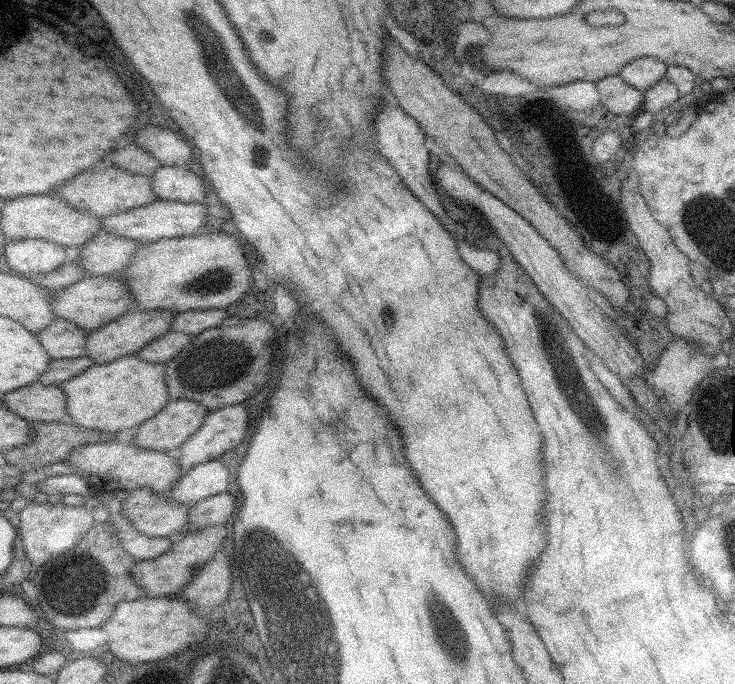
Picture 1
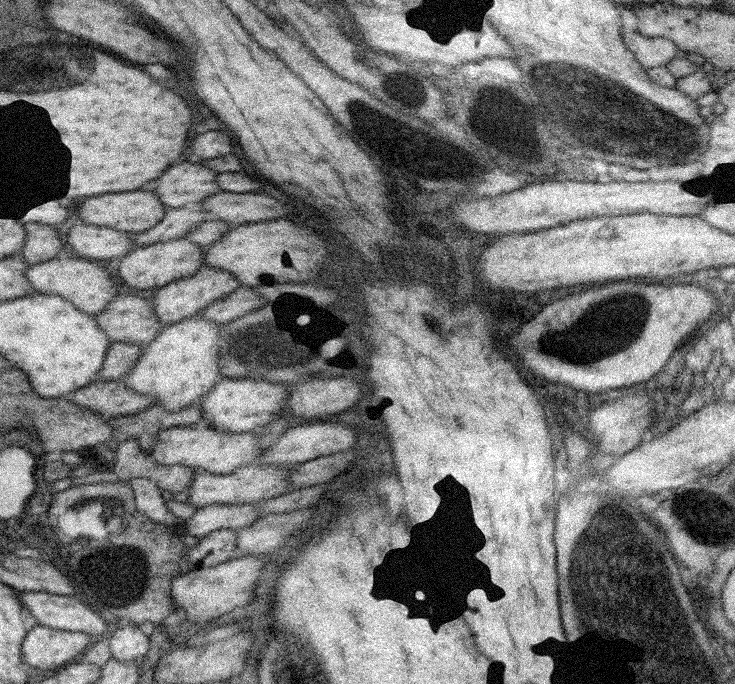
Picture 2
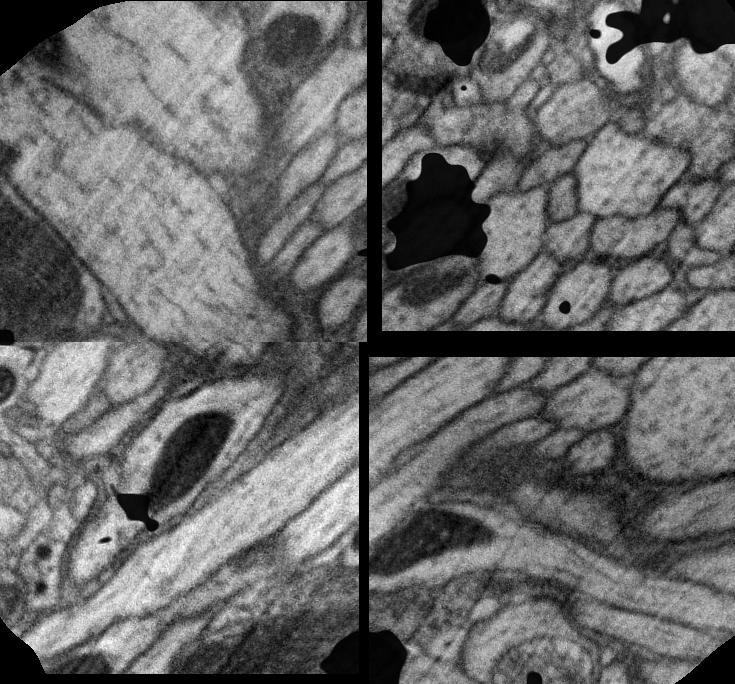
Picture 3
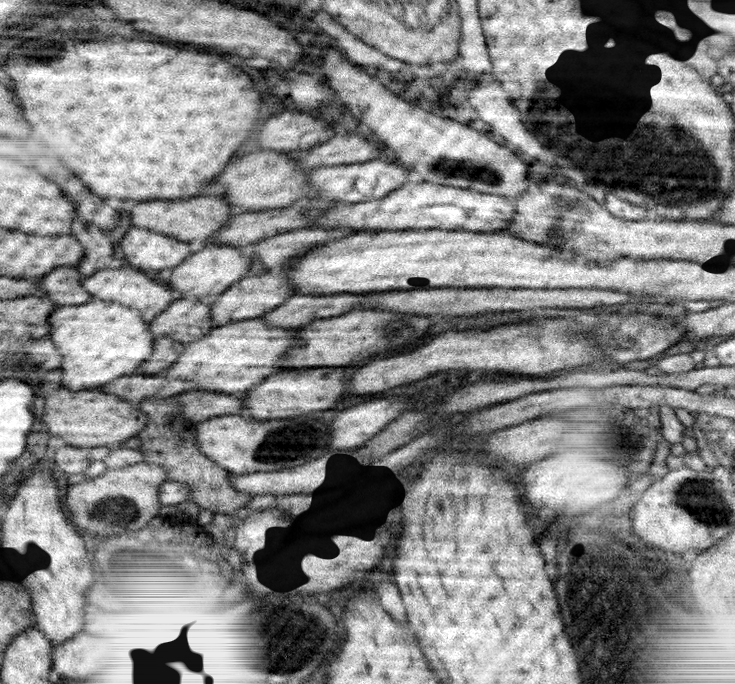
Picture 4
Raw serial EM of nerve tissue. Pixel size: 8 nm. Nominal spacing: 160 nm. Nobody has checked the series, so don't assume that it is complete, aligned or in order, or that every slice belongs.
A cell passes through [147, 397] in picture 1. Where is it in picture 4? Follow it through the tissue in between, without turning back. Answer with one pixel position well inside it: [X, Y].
[233, 357]

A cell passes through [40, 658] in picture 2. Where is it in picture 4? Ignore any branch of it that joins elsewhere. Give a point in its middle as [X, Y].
[82, 656]

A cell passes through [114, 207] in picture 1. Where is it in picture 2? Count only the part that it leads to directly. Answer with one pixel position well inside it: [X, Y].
[180, 185]

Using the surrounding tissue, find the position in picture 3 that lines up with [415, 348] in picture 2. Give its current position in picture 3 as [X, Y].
[320, 349]

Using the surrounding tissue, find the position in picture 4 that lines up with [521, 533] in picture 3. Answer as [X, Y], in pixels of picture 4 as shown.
[358, 107]

